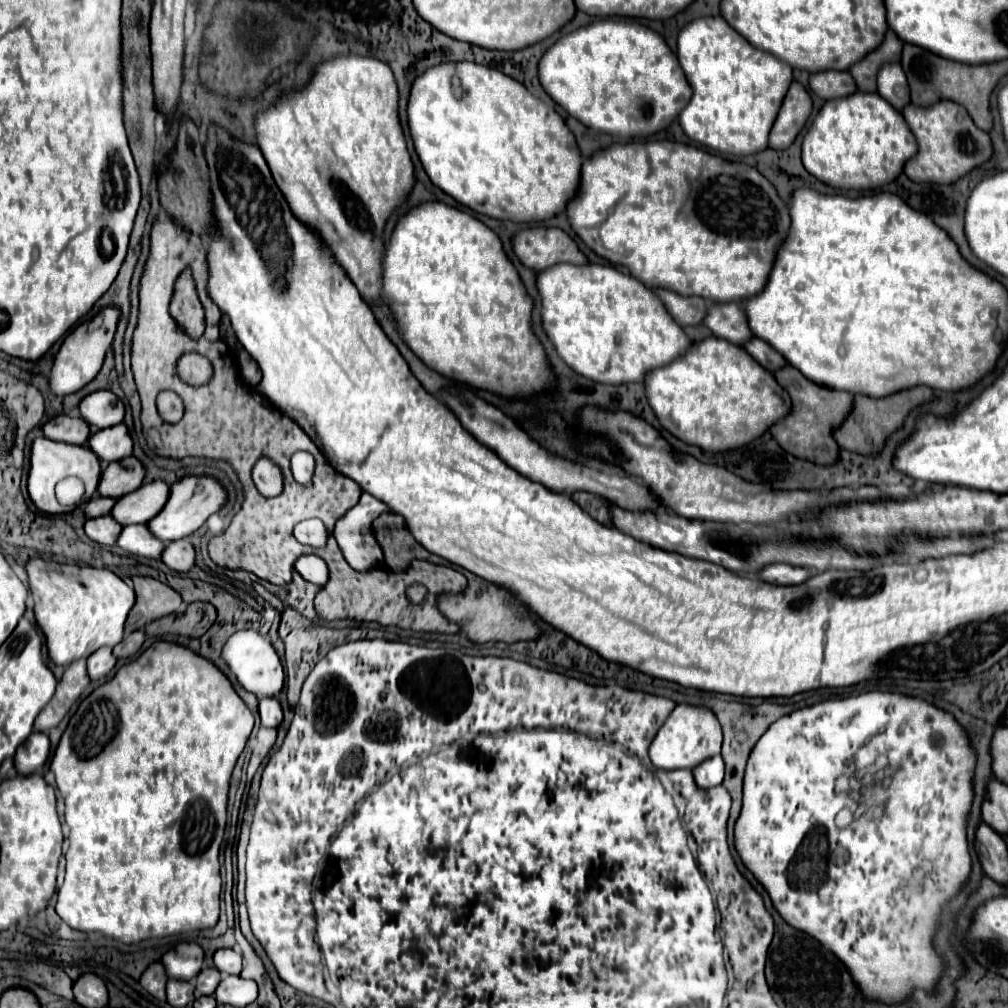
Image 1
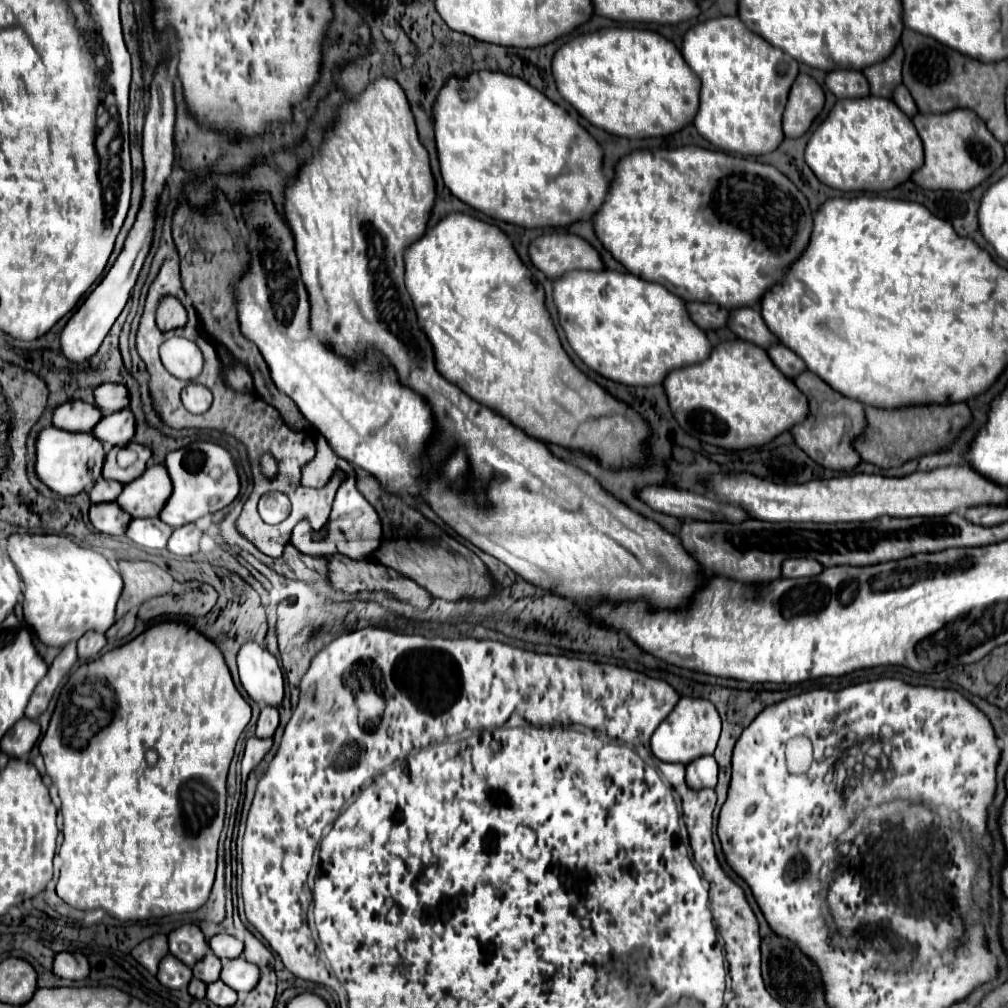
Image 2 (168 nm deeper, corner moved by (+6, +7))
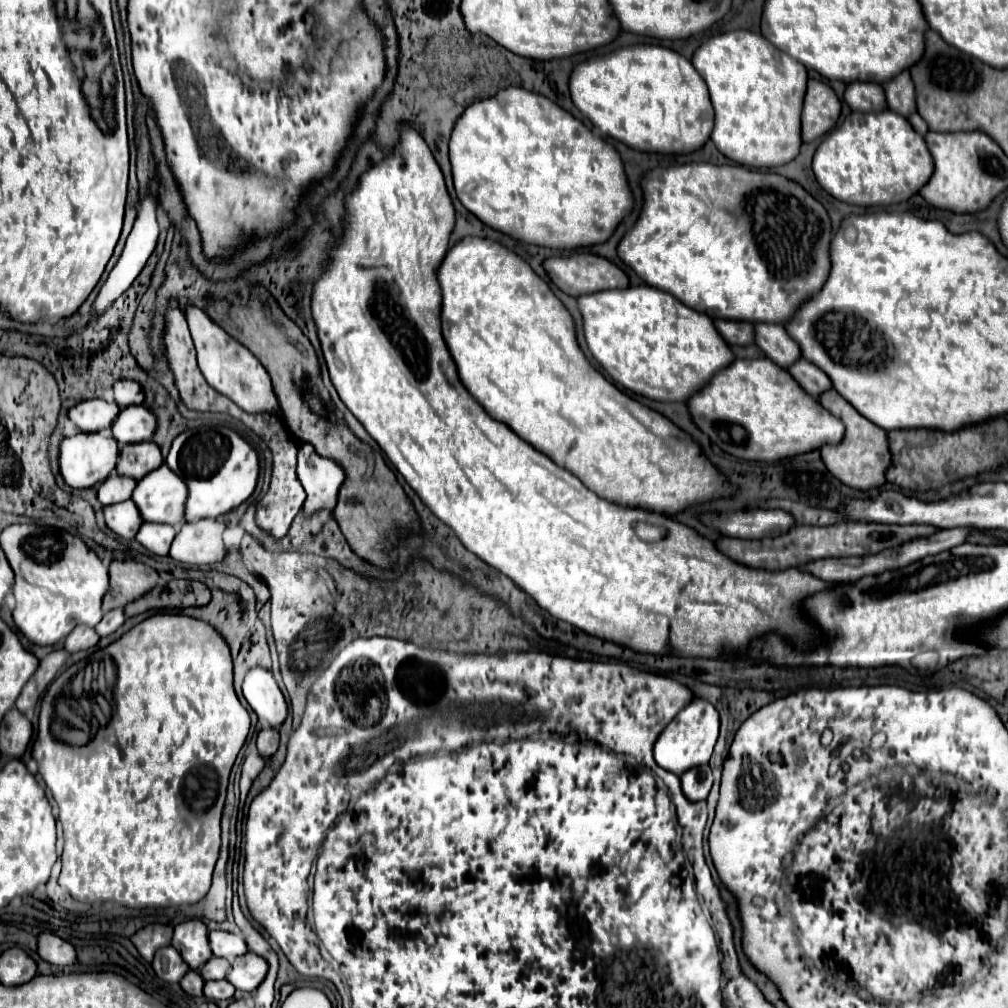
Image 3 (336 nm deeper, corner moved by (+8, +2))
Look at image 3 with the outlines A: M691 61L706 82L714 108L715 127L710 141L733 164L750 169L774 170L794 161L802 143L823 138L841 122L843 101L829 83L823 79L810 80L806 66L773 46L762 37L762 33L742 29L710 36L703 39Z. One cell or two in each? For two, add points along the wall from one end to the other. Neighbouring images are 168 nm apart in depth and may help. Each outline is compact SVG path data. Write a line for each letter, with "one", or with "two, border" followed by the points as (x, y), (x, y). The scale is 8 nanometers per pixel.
A: two, border (808, 78), (800, 117), (802, 142)

